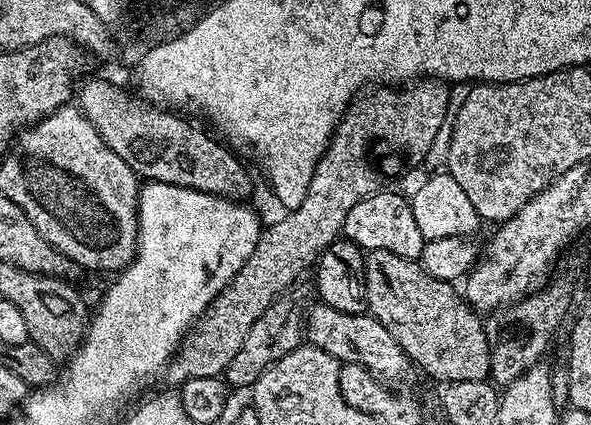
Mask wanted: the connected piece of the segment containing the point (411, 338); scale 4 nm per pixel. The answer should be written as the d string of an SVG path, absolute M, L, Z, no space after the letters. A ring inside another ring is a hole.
M368 250L365 251L365 255L366 310L373 318L380 320L384 328L388 328L392 340L400 344L400 348L410 358L411 363L417 369L419 366L428 377L442 382L441 384L464 380L487 381L490 378L492 338L489 333L486 335L486 326L482 323L483 315L466 301L459 287L452 282L436 280L436 276L423 270L421 261L396 256L396 252Z

